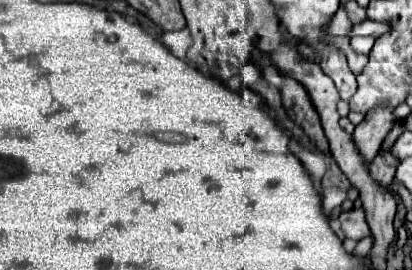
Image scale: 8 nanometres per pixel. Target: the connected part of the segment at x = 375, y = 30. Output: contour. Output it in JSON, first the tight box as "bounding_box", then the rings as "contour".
{"bounding_box":[350,21,388,37],"contour":[[[362,21],[362,23],[356,23],[352,25],[350,29],[350,37],[352,35],[372,35],[372,37],[380,37],[384,31],[388,31],[388,23],[376,23],[376,21]]]}

